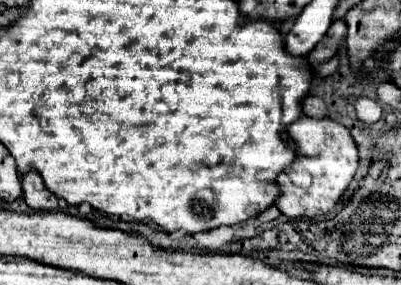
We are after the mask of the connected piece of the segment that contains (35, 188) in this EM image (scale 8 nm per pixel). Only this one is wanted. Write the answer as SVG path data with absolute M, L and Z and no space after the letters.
M27 173L21 177L23 183L23 199L35 211L53 211L57 209L57 197L45 189L39 173Z

